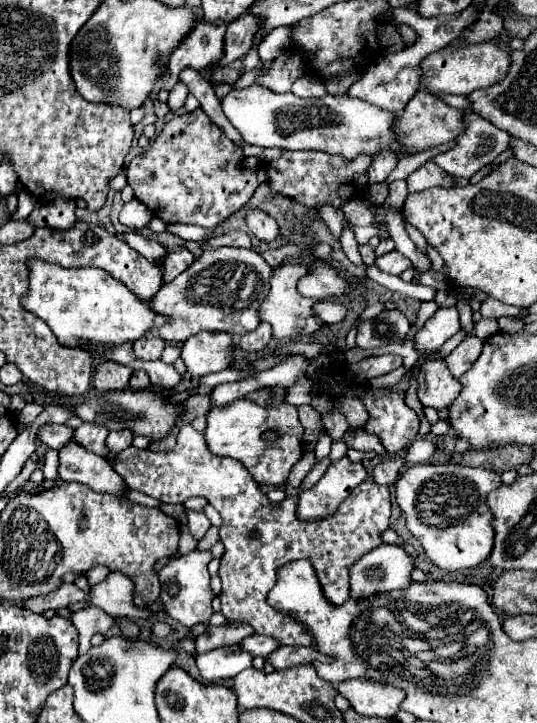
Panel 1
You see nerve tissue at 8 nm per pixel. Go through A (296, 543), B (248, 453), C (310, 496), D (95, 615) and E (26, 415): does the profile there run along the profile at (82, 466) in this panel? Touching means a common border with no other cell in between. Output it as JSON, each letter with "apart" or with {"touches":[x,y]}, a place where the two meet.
{"A":{"touches":[103,458]},"B":"apart","C":"apart","D":"apart","E":"apart"}

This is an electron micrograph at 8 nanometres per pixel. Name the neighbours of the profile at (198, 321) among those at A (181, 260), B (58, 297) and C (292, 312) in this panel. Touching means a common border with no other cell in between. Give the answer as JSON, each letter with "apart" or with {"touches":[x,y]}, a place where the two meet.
{"A":{"touches":[180,274]},"B":{"touches":[161,314]},"C":{"touches":[266,296]}}

